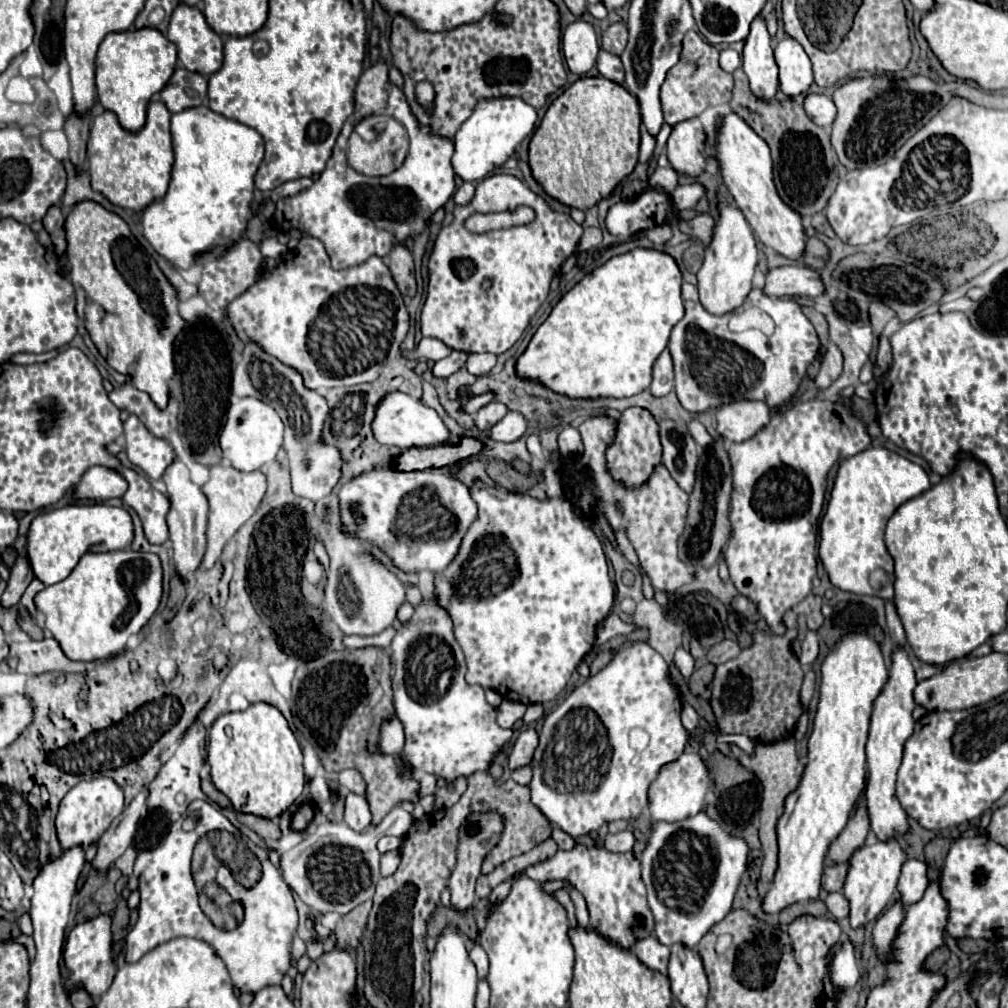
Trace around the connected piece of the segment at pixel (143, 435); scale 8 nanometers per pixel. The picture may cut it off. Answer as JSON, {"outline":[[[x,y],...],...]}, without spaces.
{"outline":[[[129,416],[125,426],[125,440],[127,440],[127,456],[129,460],[139,466],[147,476],[161,478],[165,468],[175,458],[173,448],[167,440],[159,440],[151,436],[145,424],[137,416]]]}

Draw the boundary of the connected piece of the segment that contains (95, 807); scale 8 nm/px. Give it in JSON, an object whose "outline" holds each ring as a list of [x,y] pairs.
{"outline":[[[101,776],[99,780],[79,782],[61,800],[59,812],[55,818],[55,828],[57,828],[57,838],[61,848],[71,850],[75,846],[81,846],[83,850],[87,850],[103,836],[103,832],[121,812],[123,812],[123,790],[111,778]]]}

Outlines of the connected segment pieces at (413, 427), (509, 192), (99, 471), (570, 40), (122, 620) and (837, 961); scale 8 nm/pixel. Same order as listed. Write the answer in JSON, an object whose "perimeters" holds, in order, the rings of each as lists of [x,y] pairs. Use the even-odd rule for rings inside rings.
{"perimeters":[[[[387,392],[381,402],[377,404],[375,410],[375,418],[371,422],[371,430],[377,442],[381,444],[389,444],[389,446],[397,446],[397,448],[411,448],[411,446],[431,446],[431,444],[443,444],[449,442],[449,432],[447,426],[443,424],[443,420],[439,418],[439,414],[421,404],[419,400],[411,398],[405,392]]],[[[493,174],[477,182],[473,200],[455,206],[453,214],[453,224],[441,228],[429,256],[429,284],[421,310],[421,332],[423,336],[433,336],[449,348],[467,354],[503,354],[521,338],[529,320],[545,302],[549,284],[559,272],[563,260],[575,252],[583,226],[579,226],[569,214],[553,212],[541,196],[533,194],[511,174]],[[517,206],[531,206],[535,210],[535,220],[525,226],[485,234],[471,234],[463,228],[463,220],[475,212],[491,214],[515,210]],[[457,258],[471,258],[477,266],[475,274],[467,280],[461,280],[453,272],[451,264]]],[[[103,466],[89,468],[77,488],[73,490],[75,500],[93,500],[93,502],[105,502],[111,498],[121,498],[127,490],[127,482],[121,474],[107,470]]],[[[583,20],[569,24],[563,32],[563,54],[573,74],[587,74],[595,66],[599,54],[599,42],[593,26]]],[[[125,548],[103,554],[87,552],[65,580],[37,592],[35,608],[45,616],[45,626],[67,658],[91,662],[123,650],[129,636],[137,634],[153,616],[159,600],[159,556]]],[[[849,938],[841,940],[841,948],[831,960],[831,980],[839,990],[853,988],[859,980],[859,966],[855,960],[855,948]]]]}

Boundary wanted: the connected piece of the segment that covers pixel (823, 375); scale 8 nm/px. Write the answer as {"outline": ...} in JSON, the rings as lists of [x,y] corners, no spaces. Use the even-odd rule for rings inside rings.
{"outline":[[[831,344],[823,356],[823,362],[821,362],[821,370],[819,374],[815,376],[815,388],[817,390],[825,390],[829,388],[841,374],[843,370],[843,356],[839,352],[839,348],[835,344]]]}

